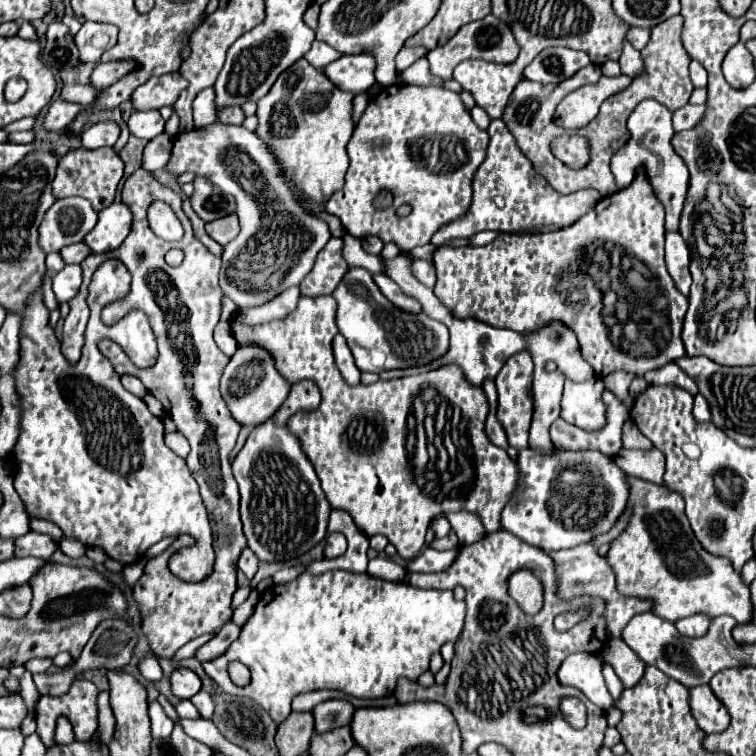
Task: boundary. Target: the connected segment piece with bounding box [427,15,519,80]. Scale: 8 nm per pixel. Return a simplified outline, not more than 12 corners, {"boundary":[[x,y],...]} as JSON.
{"boundary":[[495,15],[463,25],[429,51],[431,73],[452,79],[465,59],[511,63],[519,45]]}

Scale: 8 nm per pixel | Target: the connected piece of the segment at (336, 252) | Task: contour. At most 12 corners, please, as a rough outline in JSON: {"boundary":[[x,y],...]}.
{"boundary":[[331,237],[301,283],[301,295],[331,295],[349,271]]}

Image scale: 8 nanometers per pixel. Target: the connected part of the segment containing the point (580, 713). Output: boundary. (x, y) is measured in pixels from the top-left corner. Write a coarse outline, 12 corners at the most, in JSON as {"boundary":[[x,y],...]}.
{"boundary":[[563,699],[561,711],[575,729],[585,727],[585,705]]}

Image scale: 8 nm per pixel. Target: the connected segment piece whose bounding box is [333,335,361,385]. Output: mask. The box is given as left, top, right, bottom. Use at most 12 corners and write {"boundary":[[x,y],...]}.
{"boundary":[[341,335],[333,339],[335,365],[349,385],[361,383],[353,355]]}

